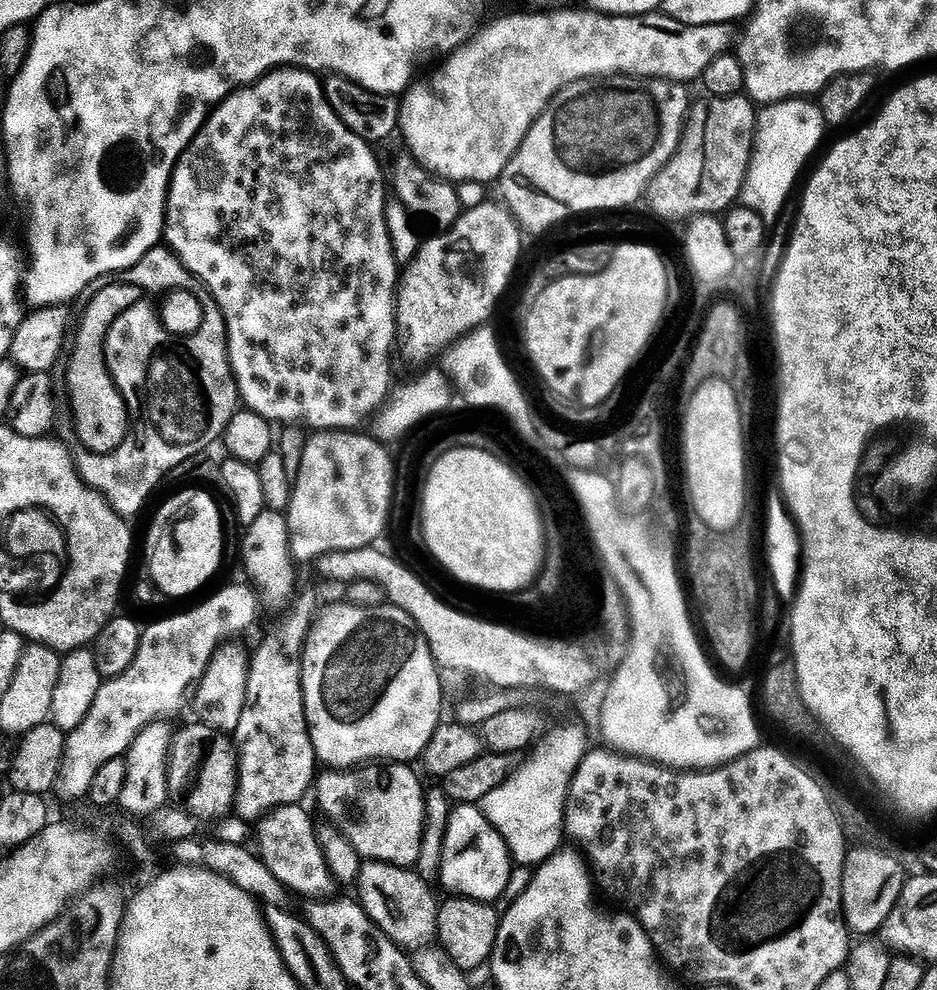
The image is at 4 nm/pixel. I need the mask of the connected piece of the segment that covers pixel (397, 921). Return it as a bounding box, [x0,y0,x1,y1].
[354,861,438,950]

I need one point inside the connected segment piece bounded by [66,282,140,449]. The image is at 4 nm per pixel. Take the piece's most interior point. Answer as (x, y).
(100, 417)

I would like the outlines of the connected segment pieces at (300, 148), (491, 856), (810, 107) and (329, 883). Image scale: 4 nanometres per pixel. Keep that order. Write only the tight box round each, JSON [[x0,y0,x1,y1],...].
[[164,66,398,430],[439,803,513,902],[746,98,826,226],[255,803,337,898]]

